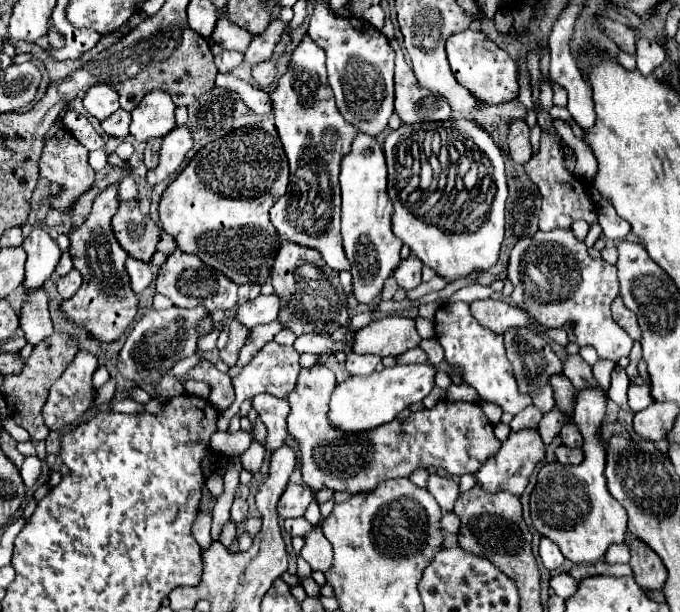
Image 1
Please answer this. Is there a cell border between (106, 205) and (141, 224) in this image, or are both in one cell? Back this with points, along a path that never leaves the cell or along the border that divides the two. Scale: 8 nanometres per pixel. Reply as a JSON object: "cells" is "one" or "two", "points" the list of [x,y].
{"cells":"two","points":[[120,201],[118,211],[114,214],[111,221],[111,227],[118,244],[128,253],[129,257]]}

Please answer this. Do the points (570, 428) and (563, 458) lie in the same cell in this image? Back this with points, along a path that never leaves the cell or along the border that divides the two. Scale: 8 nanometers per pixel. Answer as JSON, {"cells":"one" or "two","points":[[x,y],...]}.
{"cells":"two","points":[[562,445],[566,445],[572,448],[581,448]]}

